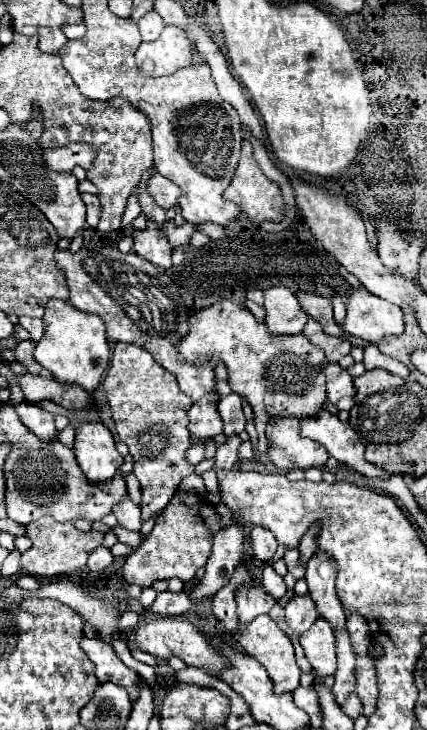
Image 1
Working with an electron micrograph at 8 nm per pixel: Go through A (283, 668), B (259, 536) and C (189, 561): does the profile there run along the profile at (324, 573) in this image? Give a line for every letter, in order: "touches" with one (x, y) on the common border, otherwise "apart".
A: apart
B: apart
C: apart

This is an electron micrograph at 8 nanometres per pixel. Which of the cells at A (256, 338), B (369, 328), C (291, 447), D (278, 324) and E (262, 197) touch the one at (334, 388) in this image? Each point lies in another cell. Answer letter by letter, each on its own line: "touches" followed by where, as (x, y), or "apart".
A: touches (326, 390)
B: apart
C: apart
D: apart
E: apart

